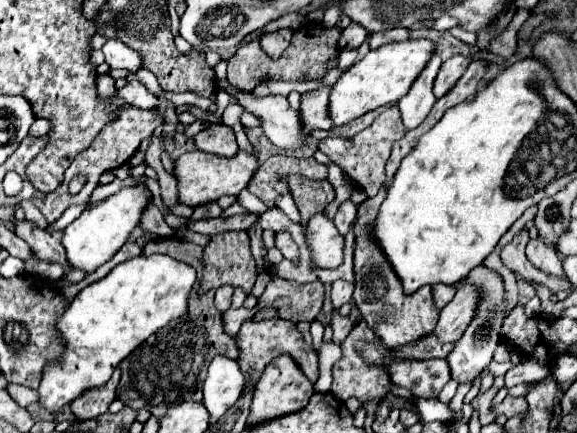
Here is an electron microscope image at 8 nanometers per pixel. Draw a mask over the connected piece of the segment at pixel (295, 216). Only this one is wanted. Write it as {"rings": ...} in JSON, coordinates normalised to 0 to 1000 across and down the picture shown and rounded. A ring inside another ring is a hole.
{"rings":[[[496,448],[492,457],[485,453],[485,457],[482,457],[482,467],[478,467],[478,476],[482,476],[482,480],[489,480],[489,485],[499,494],[499,503],[503,503],[506,513],[520,513],[516,476],[513,476],[513,467],[510,467],[510,457],[506,457],[503,448]]]}

